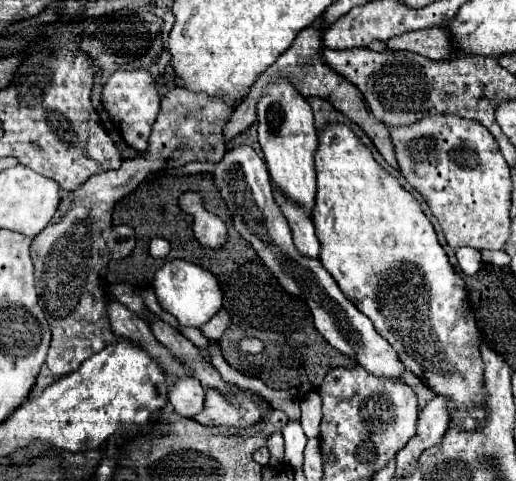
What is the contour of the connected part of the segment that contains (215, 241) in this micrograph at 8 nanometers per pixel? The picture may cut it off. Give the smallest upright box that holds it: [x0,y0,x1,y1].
[194,211,226,249]

